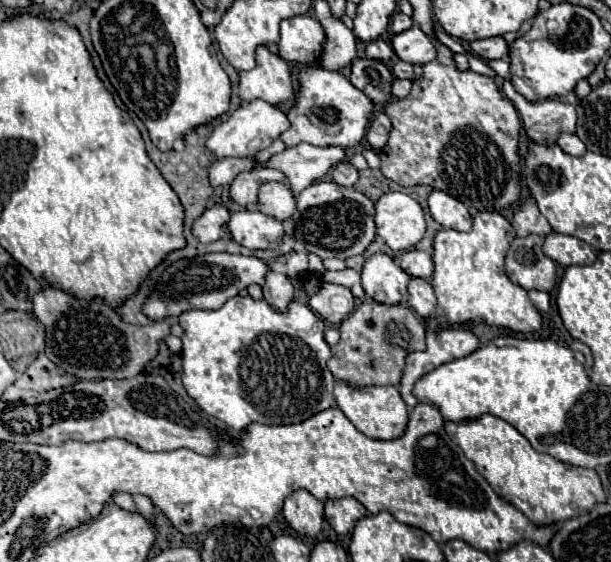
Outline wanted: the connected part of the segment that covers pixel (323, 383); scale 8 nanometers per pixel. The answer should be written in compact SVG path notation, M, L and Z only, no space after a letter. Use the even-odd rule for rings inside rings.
M233 296L217 310L187 310L179 316L179 324L185 330L183 340L183 386L197 406L227 424L231 430L241 432L251 422L261 424L295 424L307 420L335 402L333 386L335 378L327 366L331 348L323 338L323 318L315 314L307 304L291 300L285 312L279 312L267 304L265 298L255 300L247 296Z

